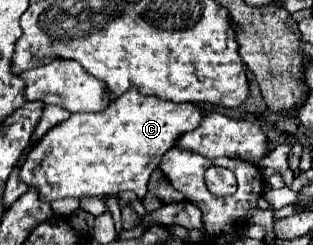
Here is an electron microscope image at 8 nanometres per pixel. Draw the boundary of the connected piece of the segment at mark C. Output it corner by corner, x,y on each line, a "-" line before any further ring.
129,89
121,97
109,103
107,109
99,113
71,113
69,119
57,123
53,129
39,139
25,159
19,165
19,177
27,187
37,189
41,201
59,201
59,199
83,199
83,197
97,197
97,195
115,195
121,191
133,193
147,193
147,181
153,169
157,169
161,157
175,145
177,137
185,131
193,131
201,121
201,111
193,103
173,103
163,101
159,97
149,97

